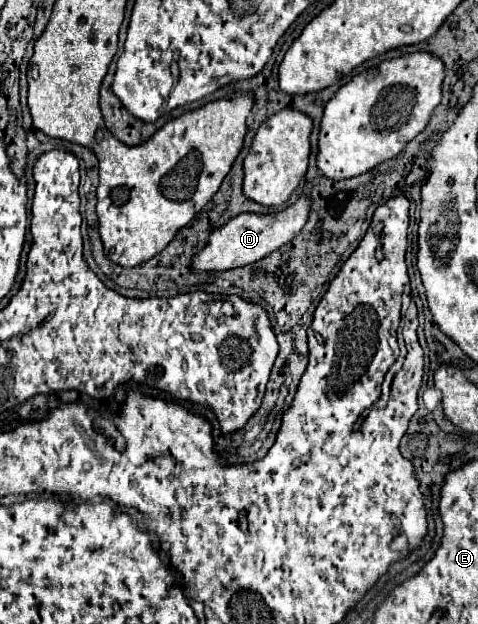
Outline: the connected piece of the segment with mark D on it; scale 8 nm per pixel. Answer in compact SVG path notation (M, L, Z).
M299 196L287 210L277 212L277 214L267 214L267 216L239 214L239 216L233 216L223 226L215 228L211 232L203 250L197 252L195 258L191 260L191 270L195 270L195 272L223 272L223 270L241 268L241 266L247 266L247 264L253 264L253 262L265 258L273 250L291 242L301 232L303 224L307 222L307 216L309 216L309 204L311 202L307 196Z

